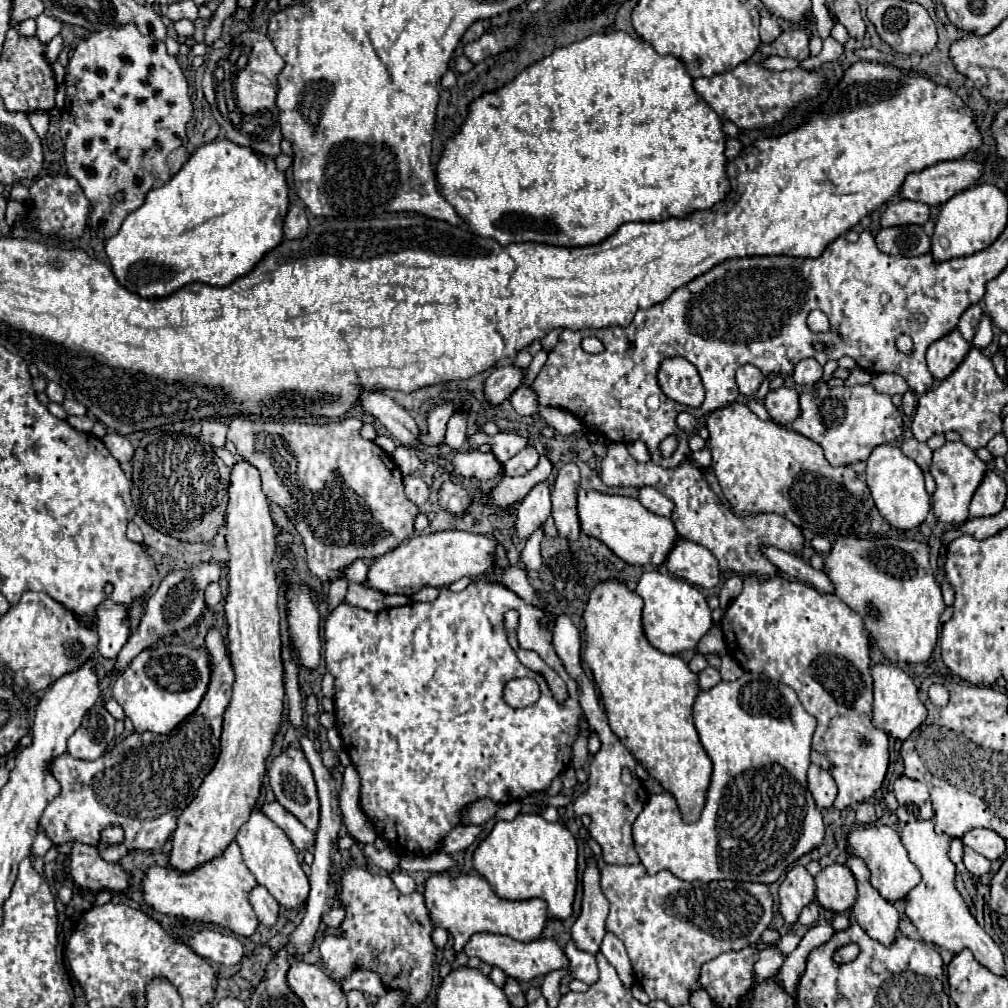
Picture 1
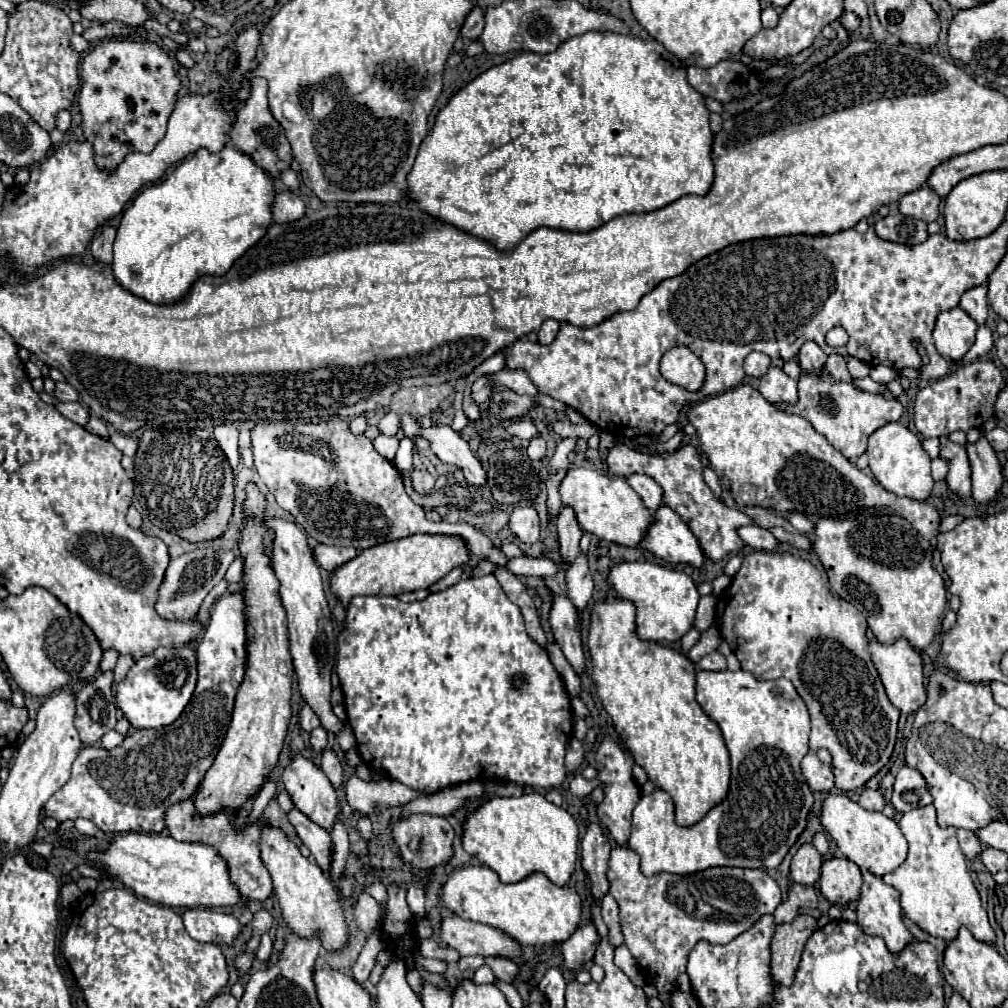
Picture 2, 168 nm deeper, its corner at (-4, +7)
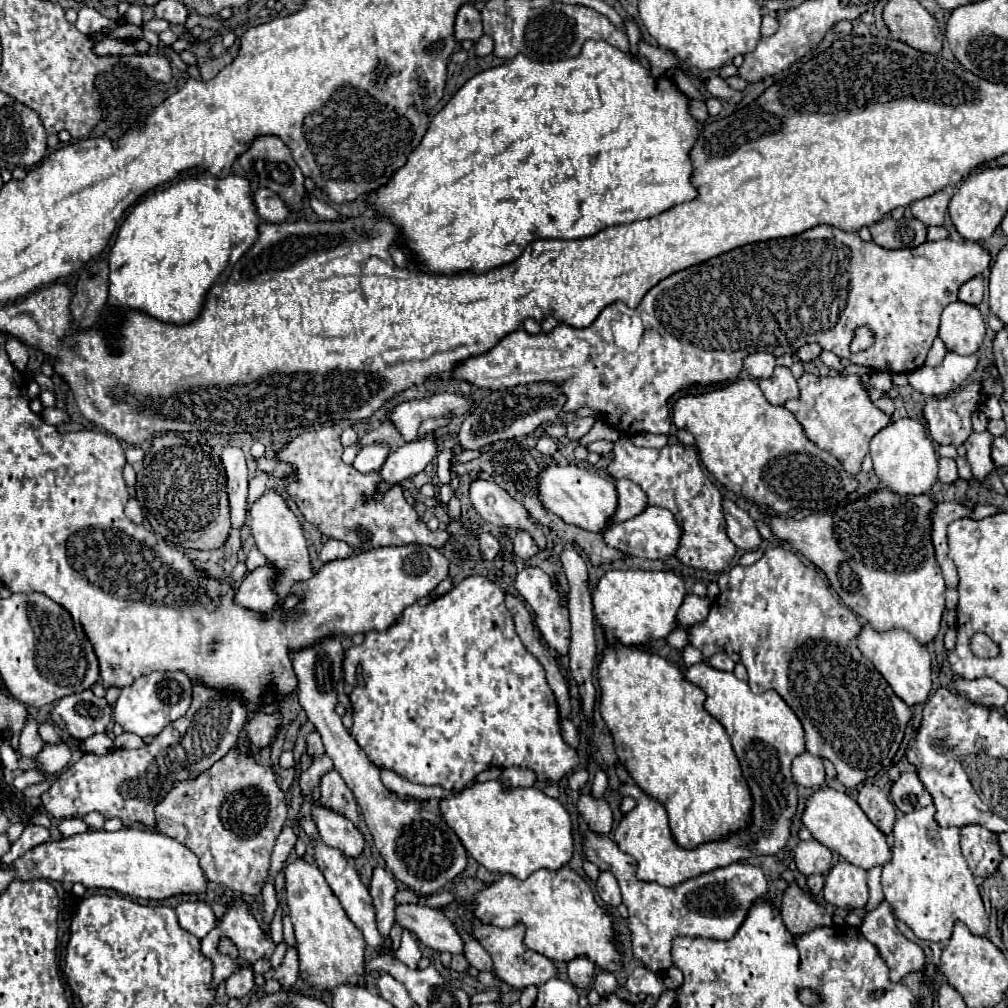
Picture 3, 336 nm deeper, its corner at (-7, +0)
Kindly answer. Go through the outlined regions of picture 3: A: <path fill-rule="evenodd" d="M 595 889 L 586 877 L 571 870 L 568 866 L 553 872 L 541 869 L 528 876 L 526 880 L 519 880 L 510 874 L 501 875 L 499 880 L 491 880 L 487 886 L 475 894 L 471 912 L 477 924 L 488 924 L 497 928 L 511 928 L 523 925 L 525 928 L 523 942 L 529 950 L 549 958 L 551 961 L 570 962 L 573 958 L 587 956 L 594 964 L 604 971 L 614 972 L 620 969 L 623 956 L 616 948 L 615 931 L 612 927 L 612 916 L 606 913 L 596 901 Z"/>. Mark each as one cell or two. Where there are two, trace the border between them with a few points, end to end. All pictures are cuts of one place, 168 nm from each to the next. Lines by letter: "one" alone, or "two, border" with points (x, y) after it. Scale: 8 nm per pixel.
A: one

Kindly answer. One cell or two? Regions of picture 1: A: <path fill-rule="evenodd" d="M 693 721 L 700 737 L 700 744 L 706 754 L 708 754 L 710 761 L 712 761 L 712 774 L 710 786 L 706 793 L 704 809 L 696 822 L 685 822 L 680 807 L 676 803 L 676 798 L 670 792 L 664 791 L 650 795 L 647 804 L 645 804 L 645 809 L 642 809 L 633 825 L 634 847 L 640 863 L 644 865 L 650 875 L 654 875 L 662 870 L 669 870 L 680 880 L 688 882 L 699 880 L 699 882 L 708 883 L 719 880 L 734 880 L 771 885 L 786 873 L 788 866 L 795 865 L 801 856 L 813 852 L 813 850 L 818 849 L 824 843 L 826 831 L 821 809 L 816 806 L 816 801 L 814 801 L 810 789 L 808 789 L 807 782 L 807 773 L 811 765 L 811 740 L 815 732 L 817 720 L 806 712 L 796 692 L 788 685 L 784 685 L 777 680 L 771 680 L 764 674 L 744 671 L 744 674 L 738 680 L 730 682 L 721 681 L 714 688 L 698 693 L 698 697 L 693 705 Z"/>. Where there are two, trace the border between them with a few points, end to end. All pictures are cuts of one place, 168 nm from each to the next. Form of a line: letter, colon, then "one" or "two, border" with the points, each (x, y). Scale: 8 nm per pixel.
A: one

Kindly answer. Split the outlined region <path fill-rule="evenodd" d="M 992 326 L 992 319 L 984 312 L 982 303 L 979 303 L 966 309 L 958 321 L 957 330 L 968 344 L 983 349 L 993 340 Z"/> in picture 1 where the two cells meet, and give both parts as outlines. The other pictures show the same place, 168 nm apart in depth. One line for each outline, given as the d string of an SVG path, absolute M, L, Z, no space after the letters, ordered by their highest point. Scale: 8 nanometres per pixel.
M982 303L974 304L970 308L966 309L966 312L960 317L958 321L957 330L960 335L968 342L973 345L974 336L977 332L980 320L983 317L984 307Z
M984 312L983 317L980 320L977 332L974 336L973 346L975 348L983 349L990 345L990 342L993 340L992 326L992 319L989 318L989 315Z

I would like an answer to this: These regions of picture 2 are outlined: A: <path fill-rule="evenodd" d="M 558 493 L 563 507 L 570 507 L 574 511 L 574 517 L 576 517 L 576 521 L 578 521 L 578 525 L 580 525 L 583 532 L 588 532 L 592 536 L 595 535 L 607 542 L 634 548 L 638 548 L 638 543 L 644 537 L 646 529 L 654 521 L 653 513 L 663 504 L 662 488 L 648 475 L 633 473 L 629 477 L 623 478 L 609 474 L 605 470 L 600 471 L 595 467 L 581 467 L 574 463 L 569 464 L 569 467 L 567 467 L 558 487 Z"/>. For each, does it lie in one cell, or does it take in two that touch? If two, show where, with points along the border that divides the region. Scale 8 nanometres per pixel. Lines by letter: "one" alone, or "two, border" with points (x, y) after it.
A: two, border (625, 478), (625, 482), (652, 513)

